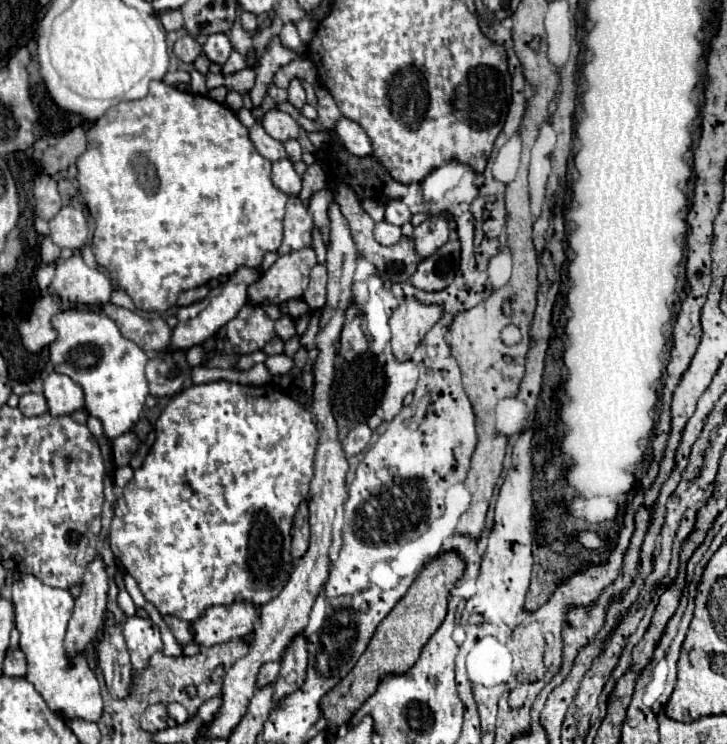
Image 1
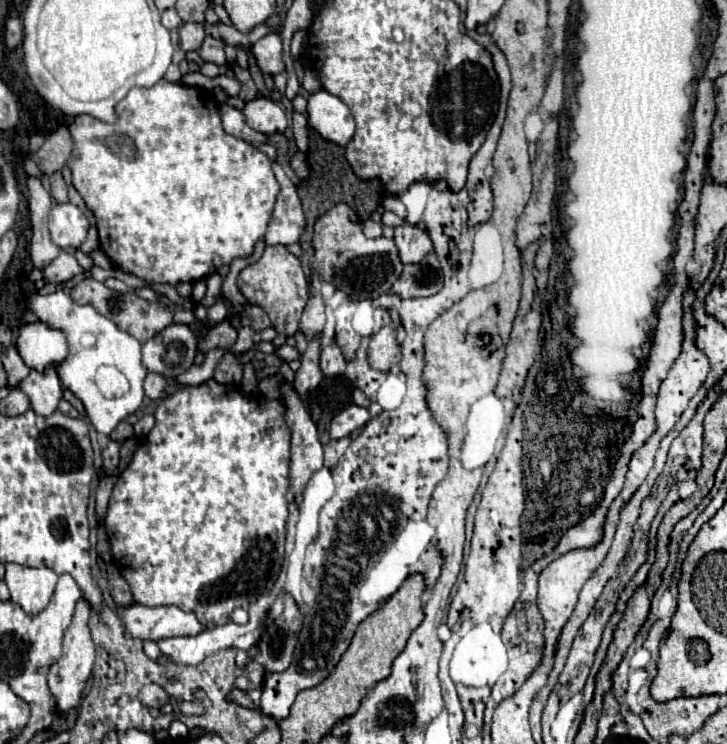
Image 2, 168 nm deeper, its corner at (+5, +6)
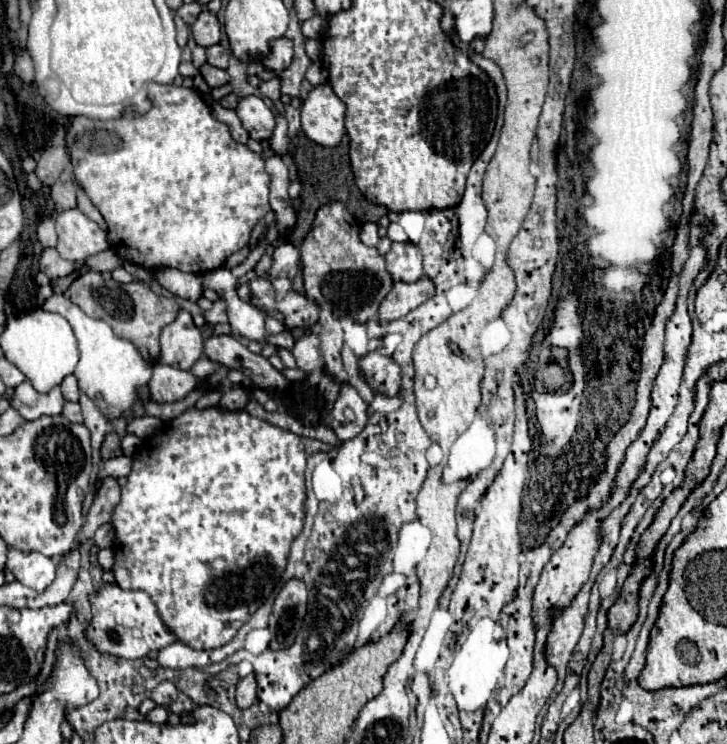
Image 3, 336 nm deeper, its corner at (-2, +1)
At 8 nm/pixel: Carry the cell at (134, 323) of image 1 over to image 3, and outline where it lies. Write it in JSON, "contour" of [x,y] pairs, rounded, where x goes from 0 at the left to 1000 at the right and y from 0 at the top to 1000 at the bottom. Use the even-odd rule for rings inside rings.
{"contour":[[[122,364],[117,370],[109,370],[92,388],[92,399],[120,423],[131,429],[142,429],[150,434],[166,456],[180,458],[188,472],[202,485],[213,485],[219,480],[219,445],[232,437],[246,418],[246,410],[241,402],[230,402],[224,397],[213,397],[208,386],[202,386],[194,378],[180,380],[147,380],[142,378],[142,370],[133,364]]]}

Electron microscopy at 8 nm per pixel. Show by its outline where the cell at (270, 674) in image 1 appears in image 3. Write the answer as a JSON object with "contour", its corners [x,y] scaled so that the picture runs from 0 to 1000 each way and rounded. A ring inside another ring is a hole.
{"contour":[[[348,905],[326,918],[323,942],[326,942],[329,953],[340,953],[340,950],[345,950],[354,942],[354,915],[351,915]]]}

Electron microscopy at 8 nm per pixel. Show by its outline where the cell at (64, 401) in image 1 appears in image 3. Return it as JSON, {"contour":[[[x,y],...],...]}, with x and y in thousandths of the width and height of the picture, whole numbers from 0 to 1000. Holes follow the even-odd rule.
{"contour":[[[32,512],[29,517],[21,520],[21,531],[15,536],[15,547],[32,558],[34,566],[48,566],[59,558],[81,558],[87,550],[87,531],[84,520],[73,520],[67,528],[51,528],[40,512]]]}

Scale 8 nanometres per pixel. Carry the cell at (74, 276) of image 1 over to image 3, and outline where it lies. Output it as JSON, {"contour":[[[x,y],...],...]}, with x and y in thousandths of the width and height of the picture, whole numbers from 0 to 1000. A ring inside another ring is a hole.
{"contour":[[[59,335],[56,348],[54,348],[54,359],[67,375],[92,372],[103,364],[103,356],[98,351],[87,348],[76,335]]]}

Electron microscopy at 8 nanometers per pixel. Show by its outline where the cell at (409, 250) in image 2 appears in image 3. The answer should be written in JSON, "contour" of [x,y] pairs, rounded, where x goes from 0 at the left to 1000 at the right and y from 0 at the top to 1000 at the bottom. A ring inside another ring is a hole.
{"contour":[[[541,327],[530,343],[530,353],[541,380],[571,380],[582,370],[582,345],[568,327]]]}

